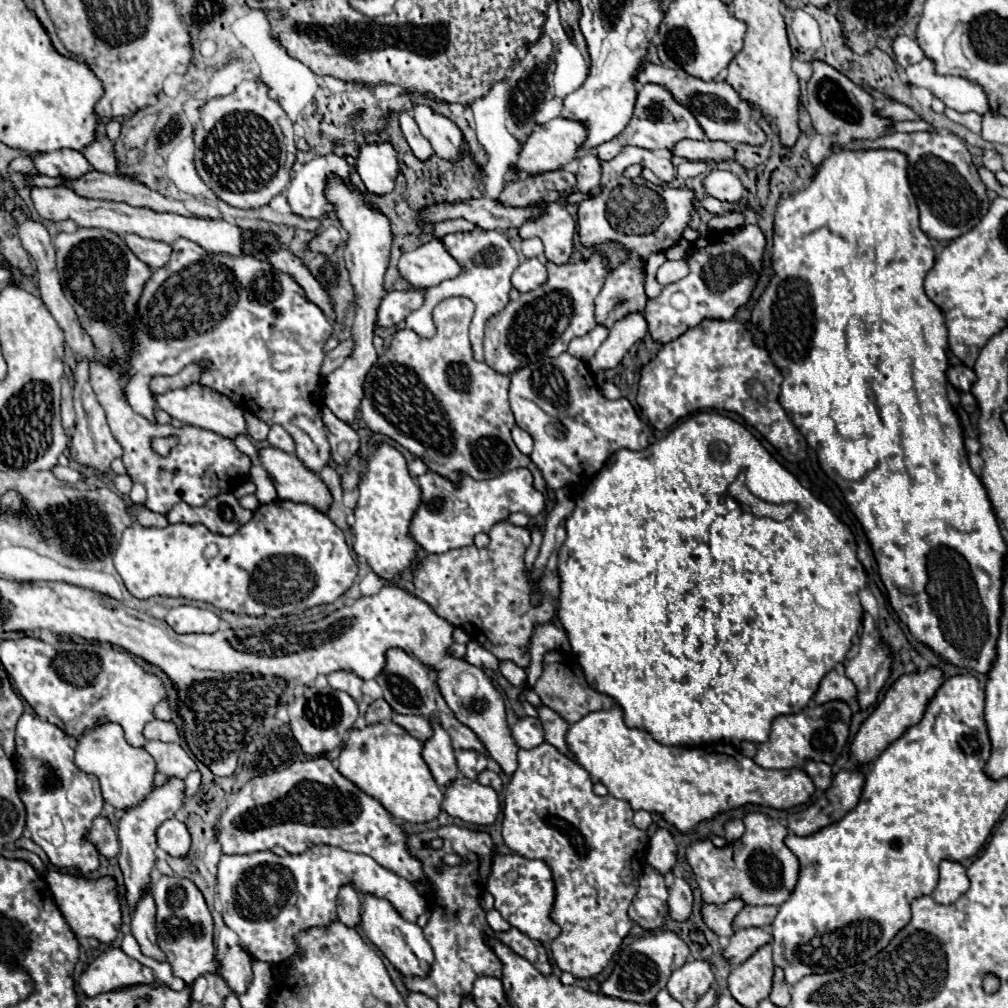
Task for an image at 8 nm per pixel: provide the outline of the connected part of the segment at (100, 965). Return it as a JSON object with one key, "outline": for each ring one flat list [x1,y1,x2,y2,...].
{"outline":[[110,947,98,955,78,979,82,991,88,997,146,981,154,983,152,971,128,957,120,947]]}

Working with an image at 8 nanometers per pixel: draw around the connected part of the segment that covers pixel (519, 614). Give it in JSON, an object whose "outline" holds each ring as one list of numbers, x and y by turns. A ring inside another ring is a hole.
{"outline":[[500,521,490,531,488,547,478,549,476,545,468,545,460,549,450,549,448,553,442,553,442,555,426,555,424,561,416,565,416,571,414,571,414,587,416,587,414,595,426,601,440,617,460,627,466,635,470,635,470,639,478,641,484,649,494,653,498,661,508,659,526,669,530,663,528,643,532,637,532,629,540,623,550,623,556,611,556,607,548,599,542,599,538,607,532,607,530,603,534,585,530,583,530,577,524,571,524,553,528,545,530,545,528,529,516,527,508,521]]}

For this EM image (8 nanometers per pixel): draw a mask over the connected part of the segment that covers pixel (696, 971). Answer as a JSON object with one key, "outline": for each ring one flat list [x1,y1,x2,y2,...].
{"outline":[[690,961,670,975,666,989,676,1001,684,1003,702,997,712,983,714,975,710,965,706,961]]}

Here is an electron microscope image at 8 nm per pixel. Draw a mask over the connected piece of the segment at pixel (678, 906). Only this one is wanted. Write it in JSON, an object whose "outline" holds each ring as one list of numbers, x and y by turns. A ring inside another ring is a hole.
{"outline":[[674,877,668,889,668,913,676,921,684,921,692,913,692,889,682,877]]}

